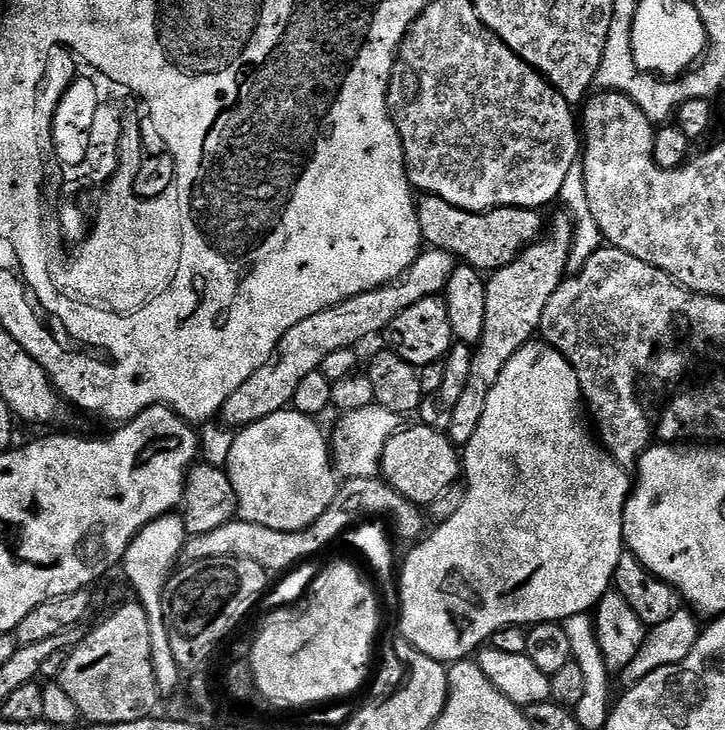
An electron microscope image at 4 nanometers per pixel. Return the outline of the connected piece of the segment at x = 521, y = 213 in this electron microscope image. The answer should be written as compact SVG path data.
M427 194L421 195L415 205L423 243L428 248L448 252L481 274L491 274L514 262L531 244L541 239L546 228L546 220L544 224L540 217L543 215L535 208L496 208L481 214L455 208L445 200Z

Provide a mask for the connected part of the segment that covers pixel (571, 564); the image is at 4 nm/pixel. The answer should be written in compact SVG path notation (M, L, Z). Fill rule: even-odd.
M543 342L522 345L518 354L514 354L514 358L506 362L502 374L498 374L498 382L494 382L494 390L490 390L486 398L482 422L478 422L474 438L470 438L470 442L463 445L462 476L465 481L468 479L468 484L466 483L462 506L458 506L458 514L450 517L445 524L436 524L433 532L431 529L411 549L413 552L404 560L404 569L399 569L398 609L400 608L400 632L404 635L403 639L430 658L441 662L459 662L469 659L473 655L472 651L475 653L483 649L491 641L494 633L503 628L554 624L569 620L572 616L591 613L613 587L618 562L626 555L624 508L628 504L628 497L634 484L631 479L628 481L628 476L624 472L627 472L625 465L617 462L590 431L578 374L570 366L568 359L558 349Z

